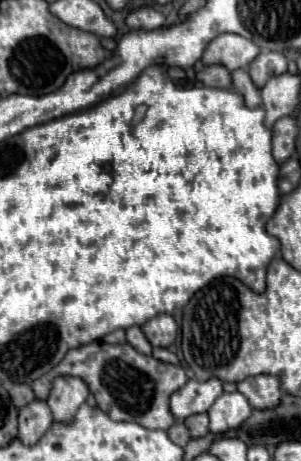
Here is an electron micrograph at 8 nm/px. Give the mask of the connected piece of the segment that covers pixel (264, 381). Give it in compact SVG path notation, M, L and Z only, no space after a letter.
M250 376L242 382L238 382L238 392L242 392L248 400L250 400L250 406L256 408L256 410L268 410L268 408L274 408L280 404L280 396L282 396L282 388L280 388L280 378L278 376Z

